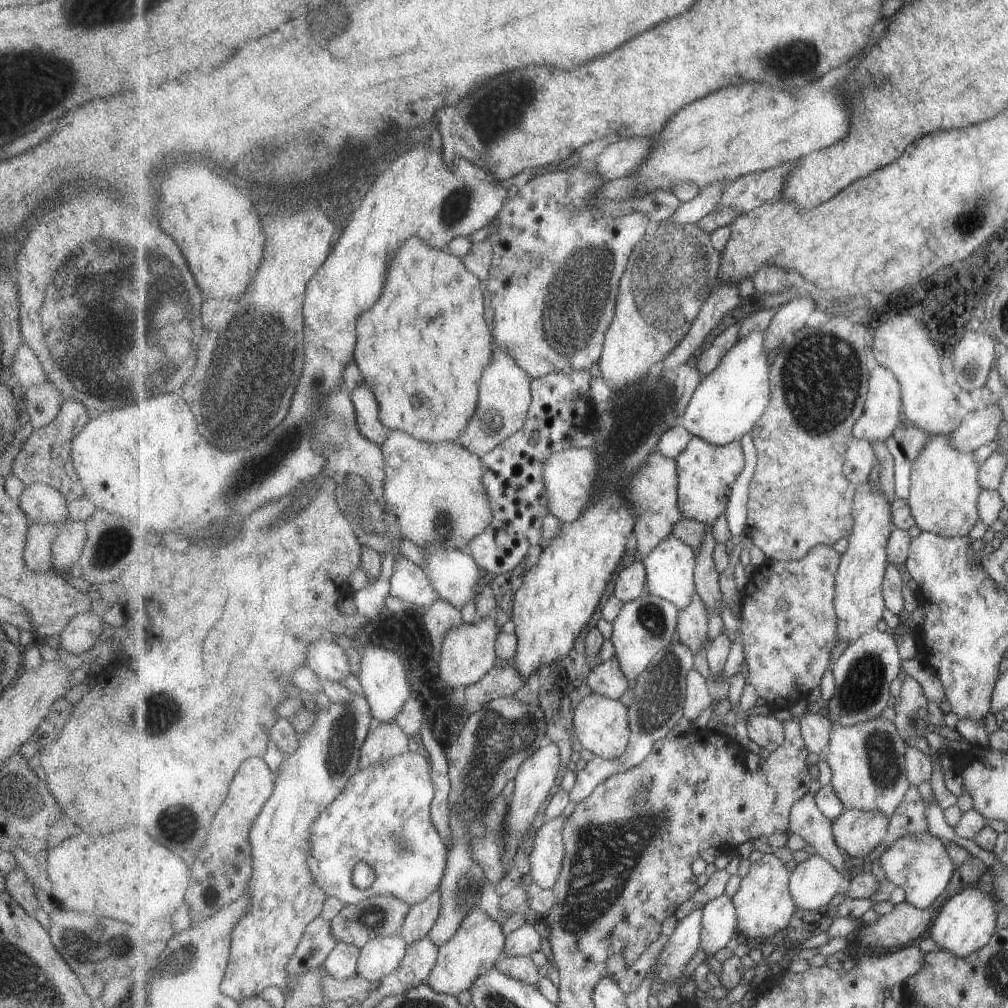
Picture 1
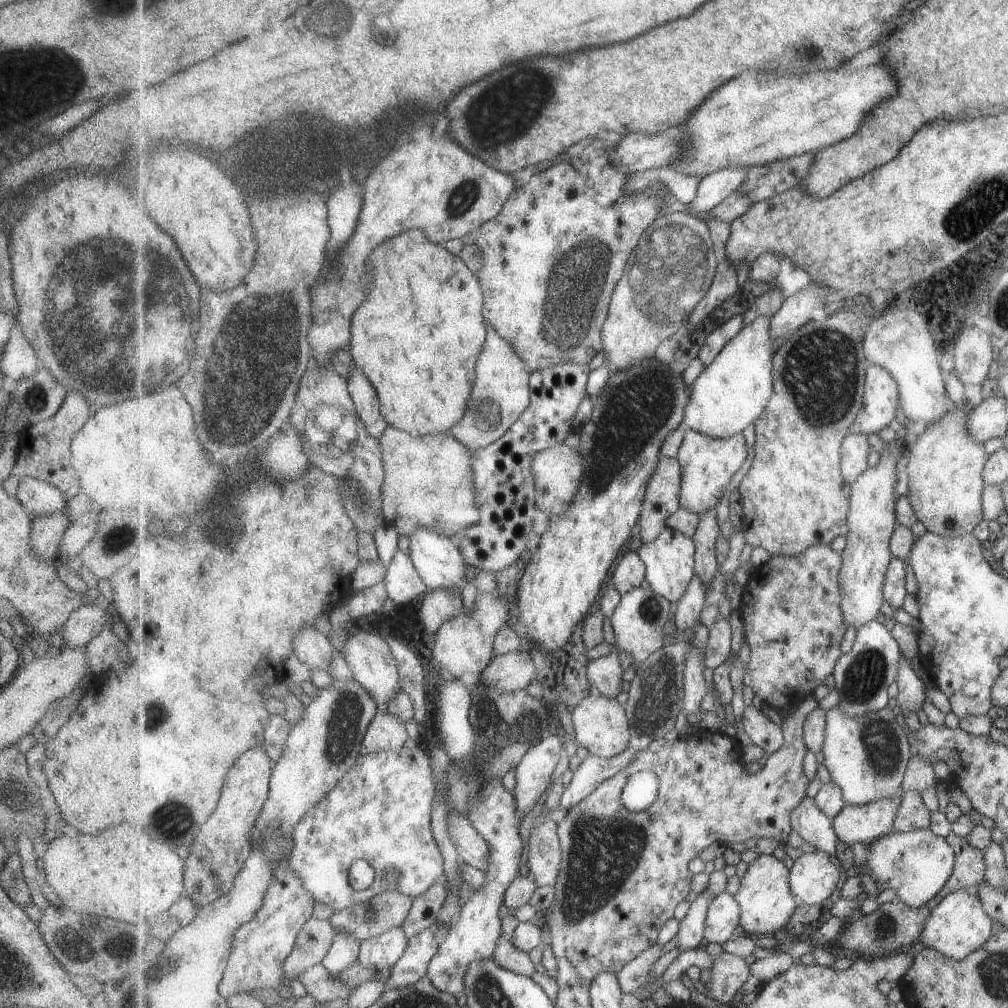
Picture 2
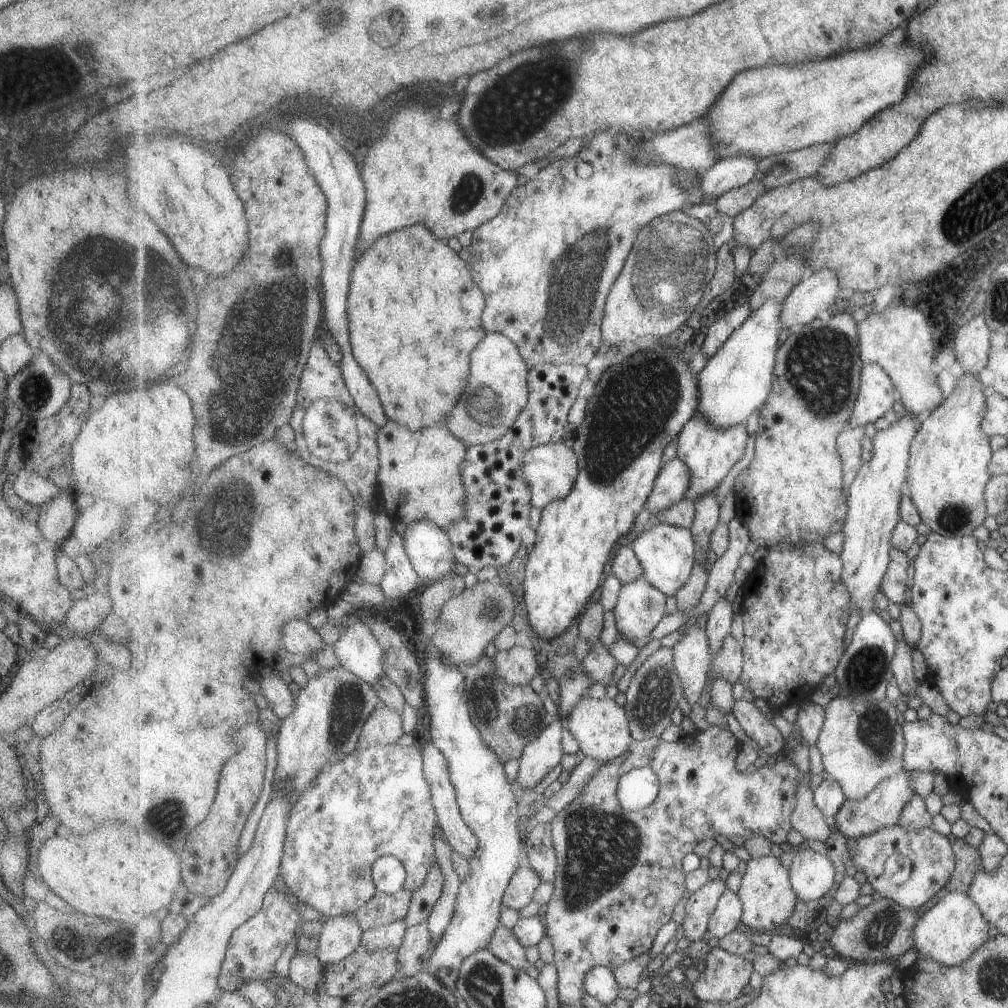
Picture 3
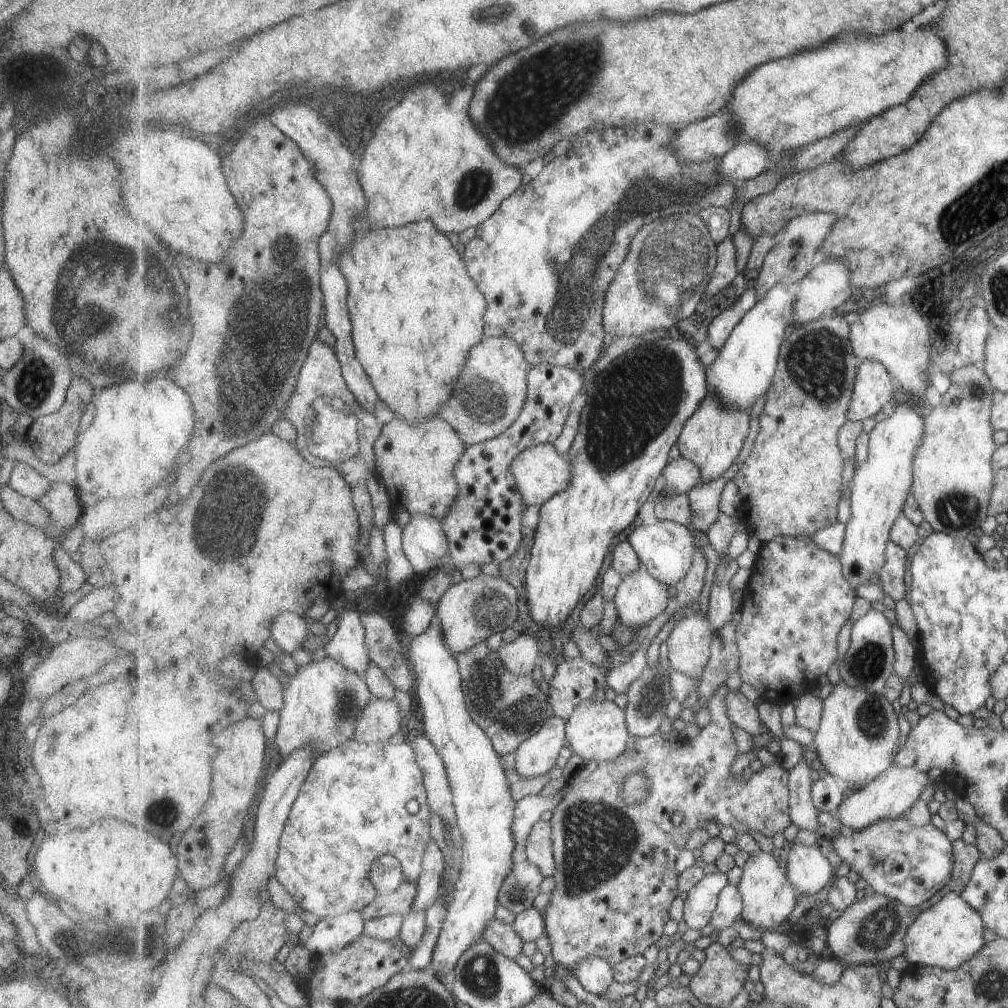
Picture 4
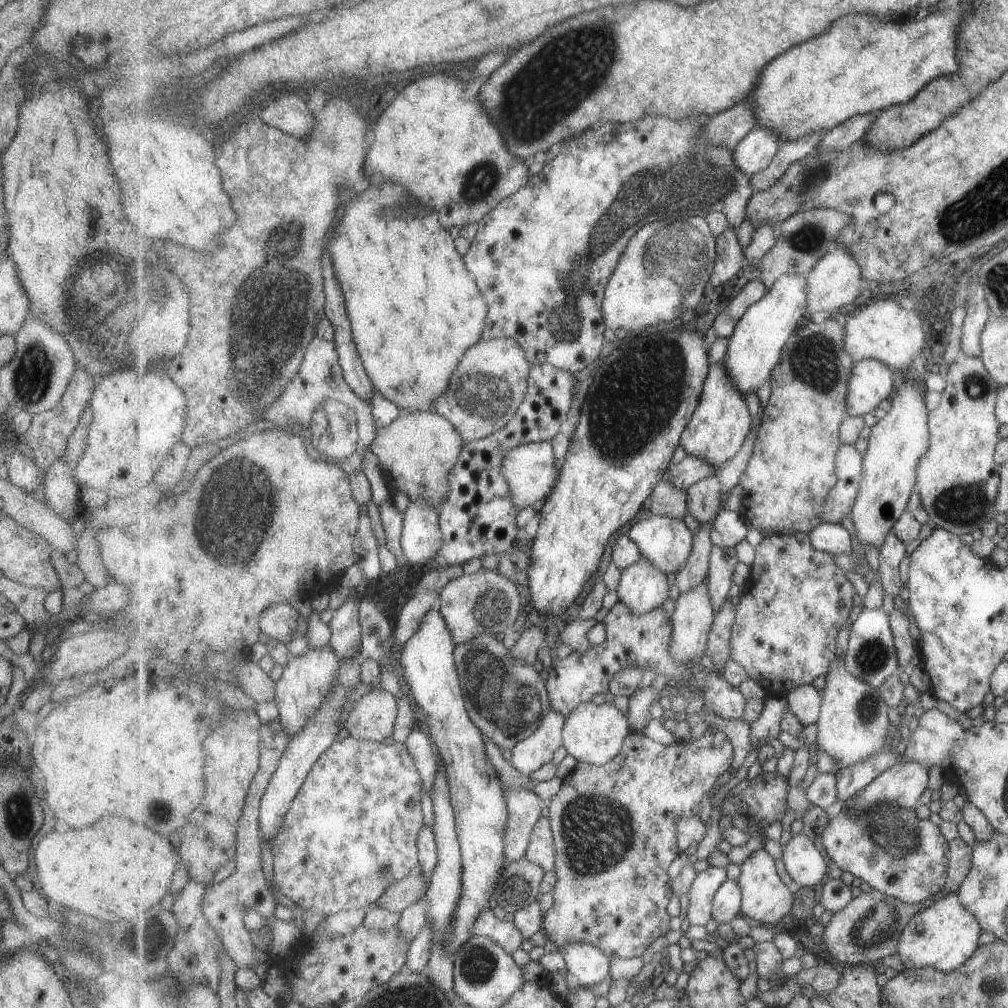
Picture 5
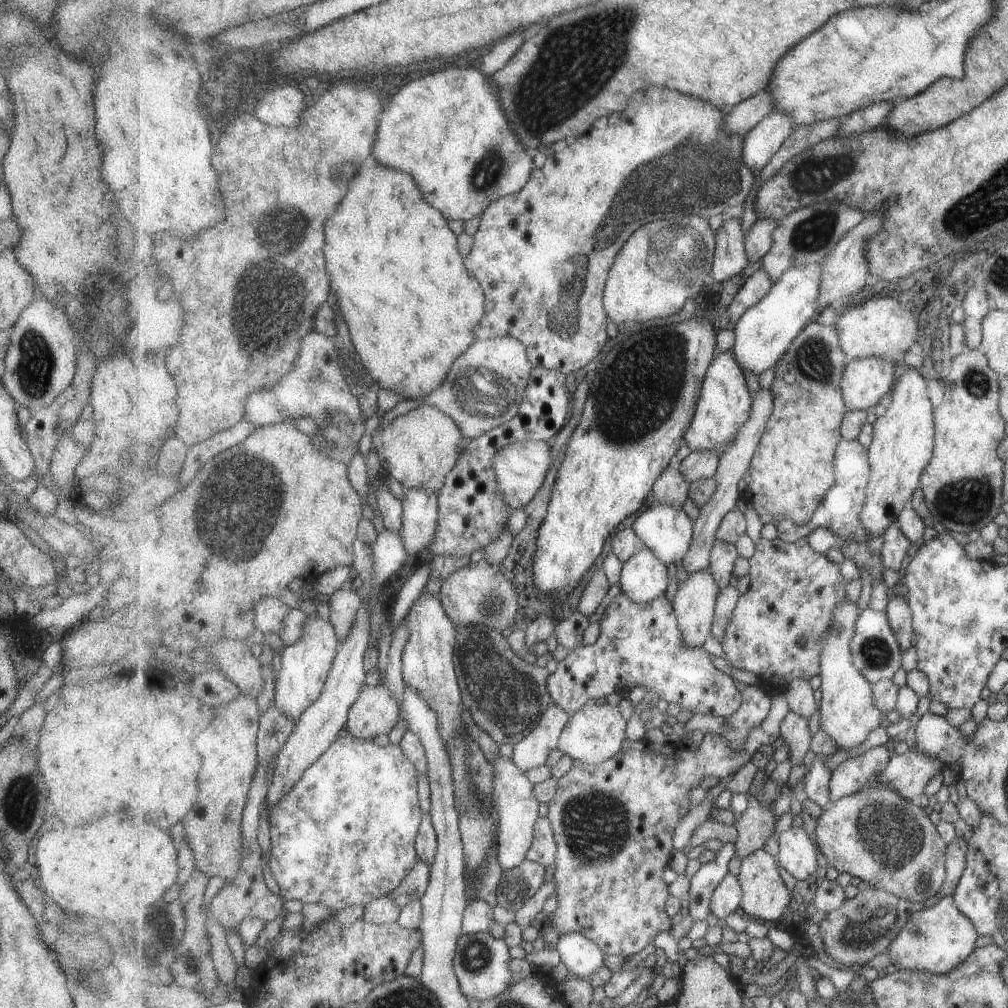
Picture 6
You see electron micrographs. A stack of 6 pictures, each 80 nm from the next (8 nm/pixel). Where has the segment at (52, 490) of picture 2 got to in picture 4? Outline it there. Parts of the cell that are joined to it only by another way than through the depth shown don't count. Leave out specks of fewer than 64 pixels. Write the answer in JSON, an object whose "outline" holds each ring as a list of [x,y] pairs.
{"outline":[[[15,461],[9,474],[8,486],[19,492],[21,496],[39,500],[49,488],[49,478],[41,476],[31,466]]]}

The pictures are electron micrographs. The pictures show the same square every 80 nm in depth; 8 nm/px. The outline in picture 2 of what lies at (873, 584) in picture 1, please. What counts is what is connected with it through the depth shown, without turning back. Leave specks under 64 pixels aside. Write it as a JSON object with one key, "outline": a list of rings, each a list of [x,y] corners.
{"outline":[[[905,428],[900,429],[900,435],[893,443],[886,442],[886,453],[882,454],[880,462],[876,467],[869,467],[853,484],[853,493],[850,498],[850,516],[848,543],[842,552],[843,566],[840,570],[840,589],[842,590],[842,611],[847,626],[853,626],[855,630],[863,628],[868,622],[882,619],[881,608],[883,608],[884,582],[892,559],[891,539],[895,529],[898,528],[896,504],[898,498],[895,496],[895,487],[898,479],[898,460],[901,453],[909,453],[905,444]]]}

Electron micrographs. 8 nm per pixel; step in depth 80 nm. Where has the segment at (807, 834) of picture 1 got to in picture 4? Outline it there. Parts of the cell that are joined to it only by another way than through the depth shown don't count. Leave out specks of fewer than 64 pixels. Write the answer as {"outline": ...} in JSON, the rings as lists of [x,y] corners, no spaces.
{"outline":[[[803,756],[803,760],[790,771],[790,818],[800,829],[813,833],[813,830],[818,830],[819,828],[819,810],[811,794],[814,784],[813,780],[811,780],[811,769],[809,764],[805,762],[805,756]]]}

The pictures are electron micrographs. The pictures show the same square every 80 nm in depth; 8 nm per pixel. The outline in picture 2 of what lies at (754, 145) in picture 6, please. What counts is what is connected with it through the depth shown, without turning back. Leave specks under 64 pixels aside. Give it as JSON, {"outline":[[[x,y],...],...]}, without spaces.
{"outline":[[[728,167],[720,169],[712,175],[707,175],[698,188],[698,198],[686,206],[687,213],[697,217],[701,212],[709,212],[721,204],[730,193],[735,193],[748,175],[745,167]]]}

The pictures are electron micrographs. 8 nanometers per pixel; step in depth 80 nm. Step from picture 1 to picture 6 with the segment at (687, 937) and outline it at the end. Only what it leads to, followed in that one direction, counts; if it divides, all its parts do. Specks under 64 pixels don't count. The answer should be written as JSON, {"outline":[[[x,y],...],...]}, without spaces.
{"outline":[[[722,842],[715,854],[717,856],[711,862],[700,866],[691,880],[690,904],[685,911],[689,912],[695,921],[707,921],[707,918],[711,917],[712,899],[723,878],[730,873],[731,860],[737,854],[736,842]]]}

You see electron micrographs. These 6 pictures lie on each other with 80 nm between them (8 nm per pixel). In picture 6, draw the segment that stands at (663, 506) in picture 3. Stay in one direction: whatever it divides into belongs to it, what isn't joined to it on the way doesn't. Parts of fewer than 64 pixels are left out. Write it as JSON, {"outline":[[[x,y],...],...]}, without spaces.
{"outline":[[[717,450],[690,451],[680,462],[679,470],[690,483],[713,478],[718,473],[721,457]]]}

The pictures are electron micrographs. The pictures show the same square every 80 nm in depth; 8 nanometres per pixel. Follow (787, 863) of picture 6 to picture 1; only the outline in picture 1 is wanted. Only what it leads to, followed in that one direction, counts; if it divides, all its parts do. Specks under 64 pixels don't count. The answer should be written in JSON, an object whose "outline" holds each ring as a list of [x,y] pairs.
{"outline":[[[815,854],[797,864],[790,878],[790,891],[797,907],[819,910],[843,892],[848,882],[825,857]]]}

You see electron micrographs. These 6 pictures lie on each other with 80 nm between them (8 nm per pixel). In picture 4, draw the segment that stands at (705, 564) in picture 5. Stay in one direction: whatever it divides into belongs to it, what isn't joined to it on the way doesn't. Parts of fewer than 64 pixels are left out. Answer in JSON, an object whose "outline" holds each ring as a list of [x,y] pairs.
{"outline":[[[696,548],[691,571],[687,574],[686,578],[681,578],[675,587],[678,592],[676,594],[676,600],[678,601],[679,607],[685,608],[687,604],[699,601],[699,596],[701,596],[701,592],[703,592],[703,588],[705,588],[705,576],[707,576],[705,570],[707,570],[707,558],[705,558],[705,554],[703,554],[699,548]]]}

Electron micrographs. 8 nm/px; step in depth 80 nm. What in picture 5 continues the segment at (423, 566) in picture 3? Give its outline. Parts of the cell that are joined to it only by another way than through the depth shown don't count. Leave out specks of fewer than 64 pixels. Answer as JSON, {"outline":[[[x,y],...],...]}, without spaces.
{"outline":[[[424,501],[411,502],[404,516],[402,547],[411,564],[425,564],[429,558],[440,559],[444,534],[439,509]]]}

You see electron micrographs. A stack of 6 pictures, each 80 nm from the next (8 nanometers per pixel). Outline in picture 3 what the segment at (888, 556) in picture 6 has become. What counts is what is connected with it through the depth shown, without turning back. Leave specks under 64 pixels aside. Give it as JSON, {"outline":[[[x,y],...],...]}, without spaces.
{"outline":[[[891,548],[890,569],[883,578],[881,592],[890,602],[906,605],[907,588],[911,588],[912,563],[899,548]]]}

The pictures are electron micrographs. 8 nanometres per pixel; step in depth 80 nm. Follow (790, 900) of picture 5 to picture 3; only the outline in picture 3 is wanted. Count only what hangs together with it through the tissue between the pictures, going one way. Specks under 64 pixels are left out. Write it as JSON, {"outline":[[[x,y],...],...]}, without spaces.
{"outline":[[[775,856],[751,857],[743,876],[741,889],[738,891],[739,897],[743,900],[744,912],[742,915],[742,927],[745,929],[766,931],[773,933],[779,926],[787,923],[787,920],[795,914],[795,906],[800,902],[797,892],[795,892],[790,880],[790,868],[783,866],[783,862]]]}

